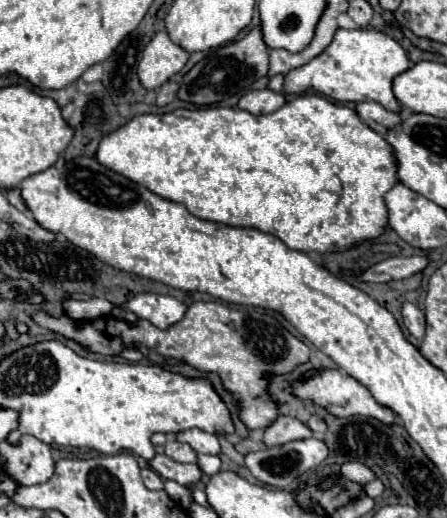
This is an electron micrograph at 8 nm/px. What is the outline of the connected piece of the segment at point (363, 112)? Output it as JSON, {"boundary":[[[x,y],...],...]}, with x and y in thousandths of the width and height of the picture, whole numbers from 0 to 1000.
{"boundary":[[[803,197],[794,205],[803,228],[834,247],[839,255],[848,255],[852,263],[861,263],[870,251],[888,247],[897,239],[897,220],[893,216],[875,216],[866,208],[857,208],[843,197]]]}

